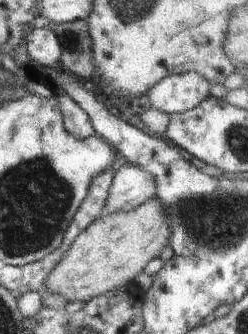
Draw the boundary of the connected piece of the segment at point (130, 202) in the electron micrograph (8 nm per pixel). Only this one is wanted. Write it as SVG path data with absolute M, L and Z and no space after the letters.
M121 166L113 174L113 184L110 186L108 202L101 216L128 212L132 208L142 206L144 202L155 196L154 178L146 170L138 166Z

